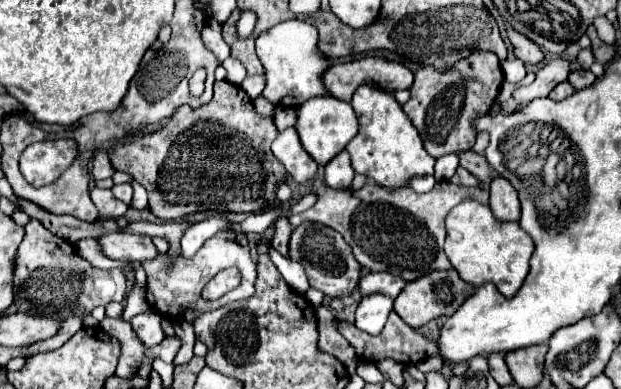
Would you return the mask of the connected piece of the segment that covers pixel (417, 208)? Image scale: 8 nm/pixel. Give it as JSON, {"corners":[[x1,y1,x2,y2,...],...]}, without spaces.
{"corners":[[314,180,312,188,316,204,298,216,292,216,292,226,300,226,302,222,324,224,344,236,354,258,364,268,370,272,394,272,408,282,424,276,426,272,446,270,452,266,444,254,446,214,466,198,488,202,486,190,462,188,450,182,438,182,428,194,416,194,412,188,386,192,386,188,374,182,366,182,360,190,332,190,322,180]]}

